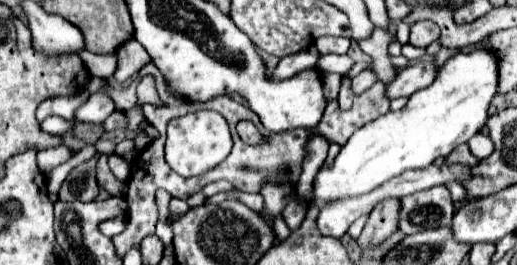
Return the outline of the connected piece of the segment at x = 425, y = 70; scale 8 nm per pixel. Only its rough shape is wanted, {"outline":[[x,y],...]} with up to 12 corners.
{"outline":[[434,63],[400,69],[386,99],[410,97],[436,77]]}

